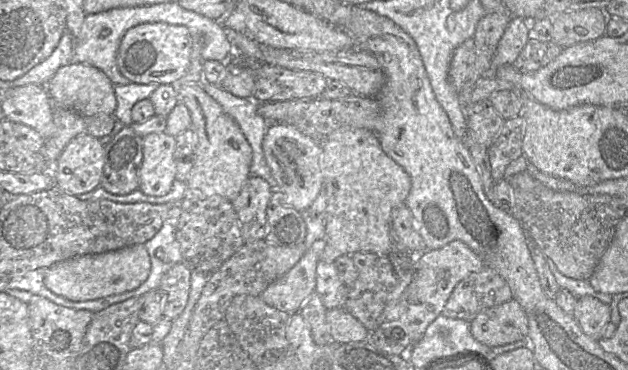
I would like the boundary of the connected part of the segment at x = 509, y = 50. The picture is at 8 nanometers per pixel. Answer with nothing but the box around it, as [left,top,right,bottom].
[484,16,536,77]

